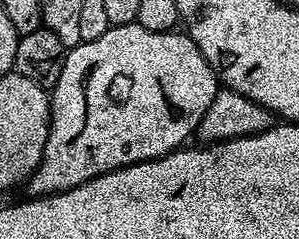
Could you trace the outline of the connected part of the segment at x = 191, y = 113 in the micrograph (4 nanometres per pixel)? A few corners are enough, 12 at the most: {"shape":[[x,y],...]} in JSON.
{"shape":[[138,22],[67,50],[29,194],[179,150],[218,77]]}

